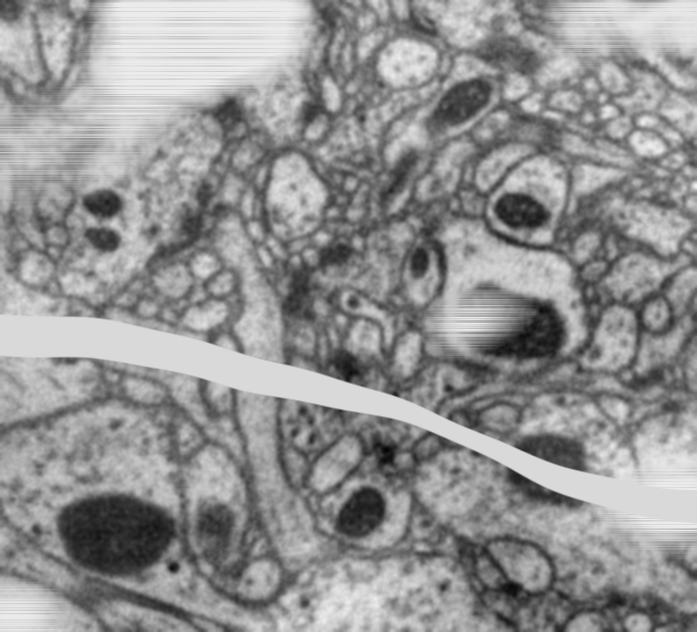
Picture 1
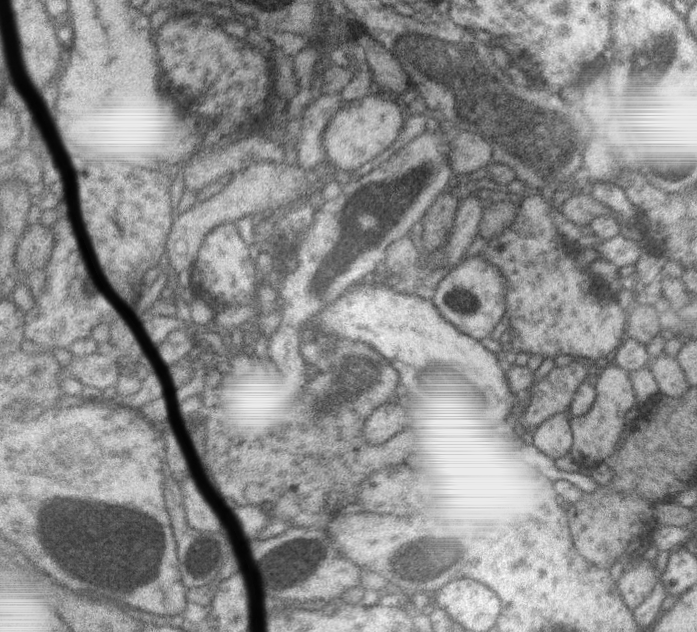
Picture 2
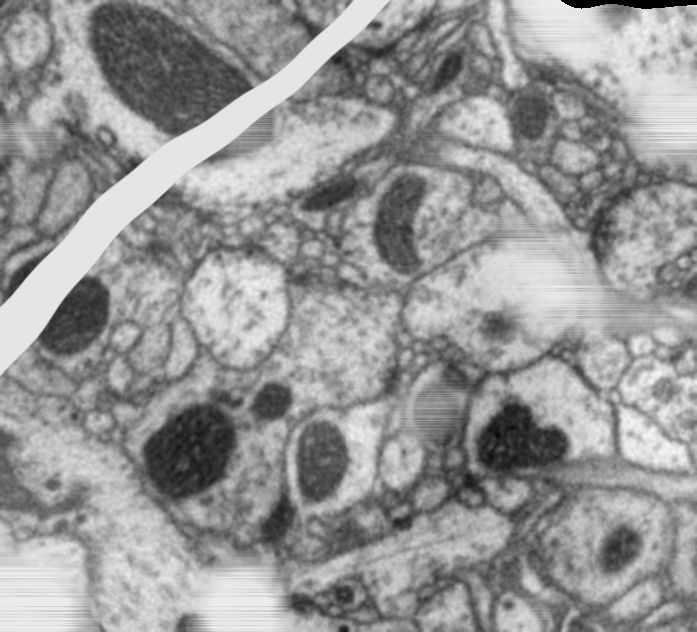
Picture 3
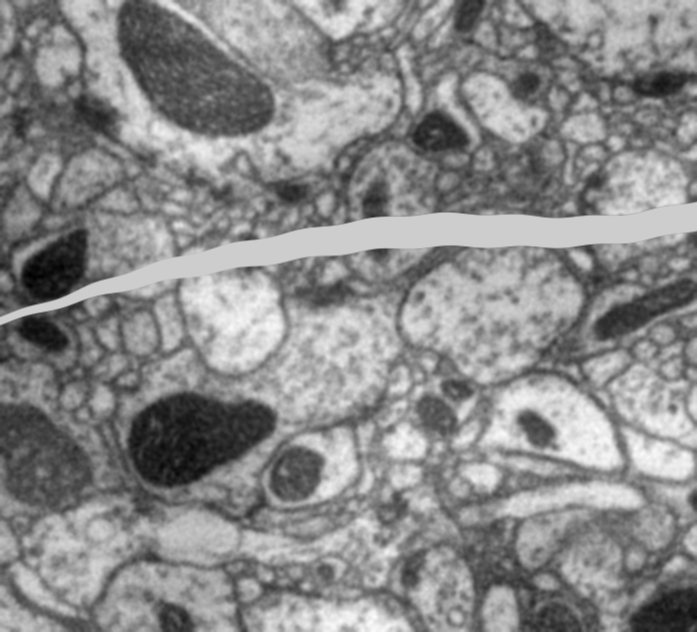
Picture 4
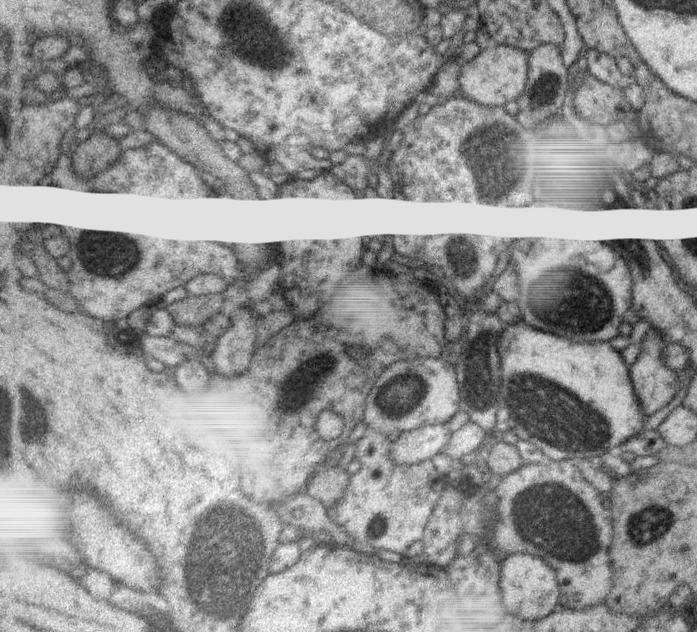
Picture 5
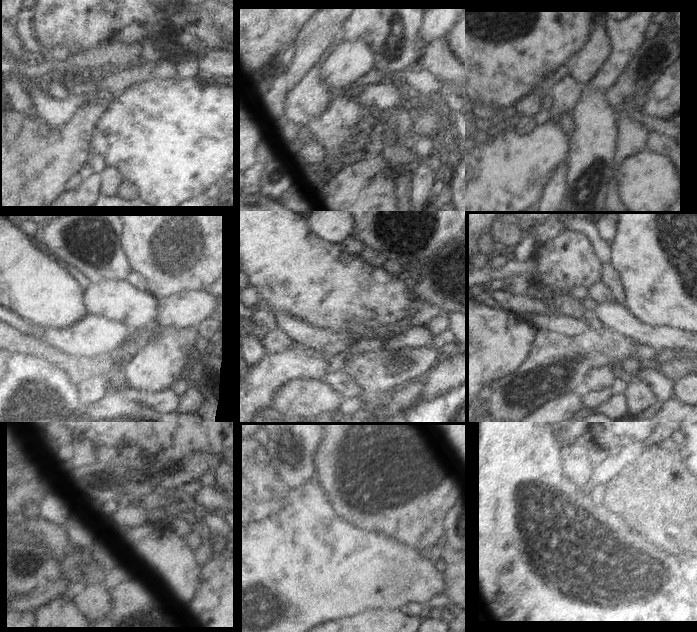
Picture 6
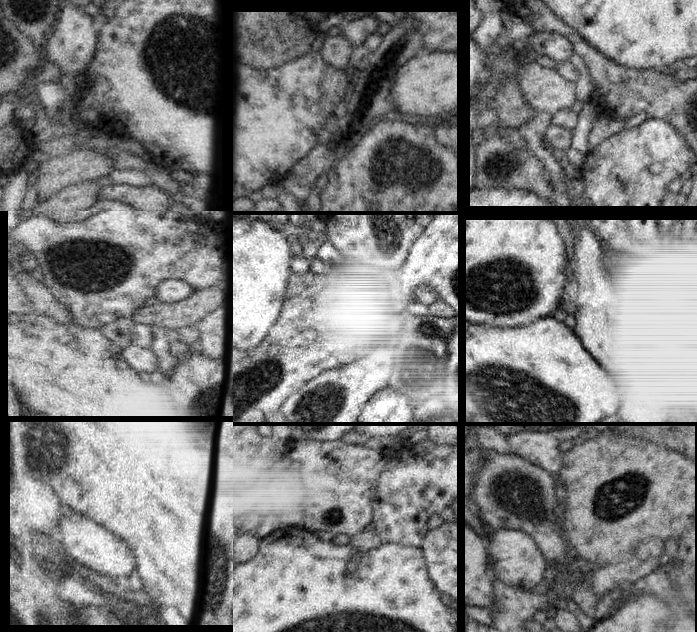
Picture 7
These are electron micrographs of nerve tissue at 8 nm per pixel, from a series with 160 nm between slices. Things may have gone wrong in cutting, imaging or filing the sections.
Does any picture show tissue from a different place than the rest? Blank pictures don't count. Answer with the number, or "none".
none

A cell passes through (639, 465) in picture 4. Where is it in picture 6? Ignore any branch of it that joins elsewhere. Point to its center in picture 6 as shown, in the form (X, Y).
(121, 301)

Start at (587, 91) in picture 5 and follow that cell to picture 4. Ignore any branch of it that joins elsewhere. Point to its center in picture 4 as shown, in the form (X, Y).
(584, 129)

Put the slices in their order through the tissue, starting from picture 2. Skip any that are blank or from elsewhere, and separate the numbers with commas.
2, 1, 5, 7, 3, 4, 6

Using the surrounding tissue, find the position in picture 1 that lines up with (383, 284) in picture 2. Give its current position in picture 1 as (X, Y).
(441, 193)

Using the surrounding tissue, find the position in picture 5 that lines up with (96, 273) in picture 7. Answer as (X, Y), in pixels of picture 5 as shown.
(119, 262)

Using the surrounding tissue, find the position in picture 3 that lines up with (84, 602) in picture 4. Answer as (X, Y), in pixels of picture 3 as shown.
(94, 603)

